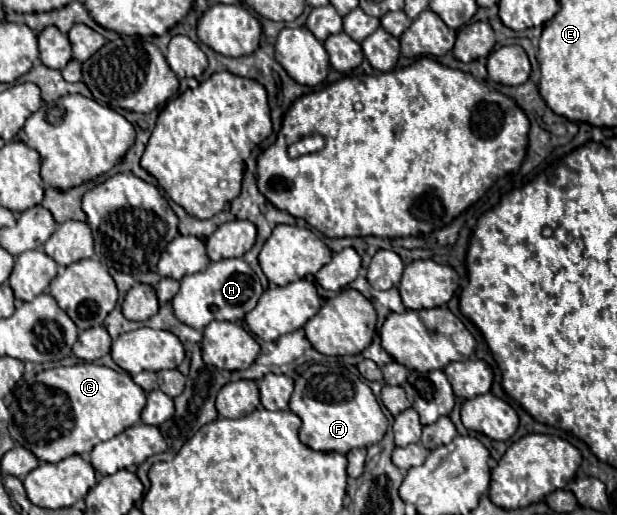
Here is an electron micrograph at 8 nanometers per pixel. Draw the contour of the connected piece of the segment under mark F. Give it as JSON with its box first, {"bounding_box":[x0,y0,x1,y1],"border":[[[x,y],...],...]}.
{"bounding_box":[289,364,387,454],"border":[[[311,364],[303,374],[299,374],[295,378],[295,392],[289,400],[289,408],[303,422],[301,430],[299,430],[301,442],[305,446],[309,446],[311,450],[319,450],[319,452],[347,454],[353,448],[367,448],[371,444],[377,444],[387,430],[387,418],[385,418],[375,394],[367,386],[367,382],[363,378],[351,374],[347,368],[341,368],[341,366]]]}

